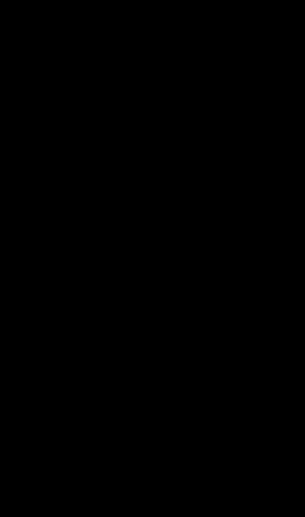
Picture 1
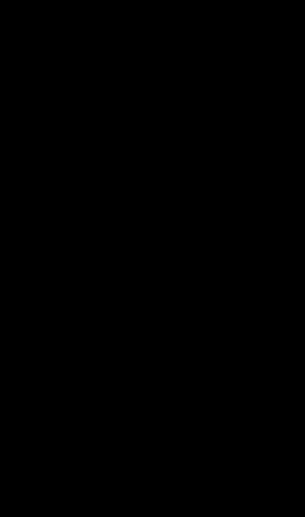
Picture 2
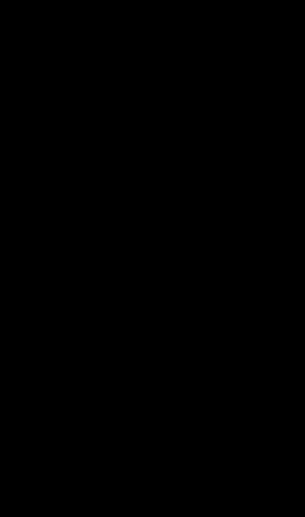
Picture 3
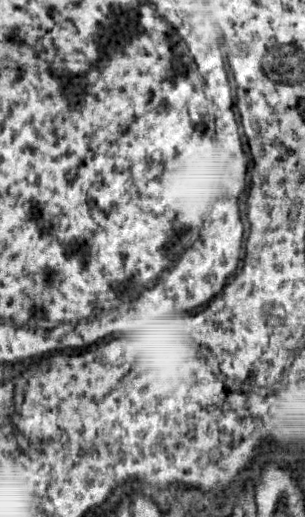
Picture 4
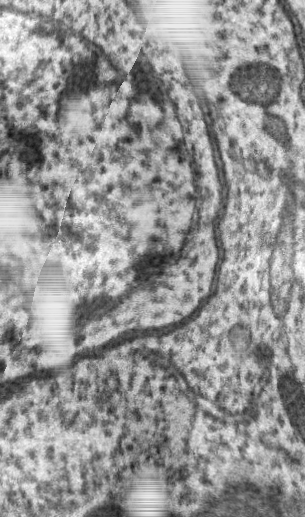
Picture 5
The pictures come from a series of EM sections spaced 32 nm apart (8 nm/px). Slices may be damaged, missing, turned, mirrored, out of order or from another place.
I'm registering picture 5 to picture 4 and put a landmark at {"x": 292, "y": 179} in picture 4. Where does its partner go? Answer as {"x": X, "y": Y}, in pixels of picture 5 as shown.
{"x": 262, "y": 203}

